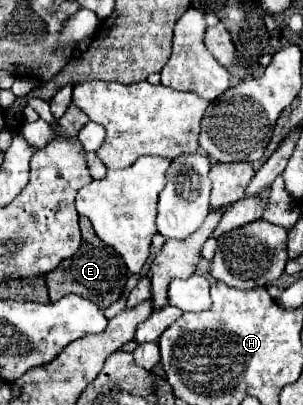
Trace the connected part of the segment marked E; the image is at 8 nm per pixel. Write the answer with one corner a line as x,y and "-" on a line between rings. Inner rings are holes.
80,216
80,230
82,230
82,244
78,252
58,264
52,272
46,274
46,284
50,292
50,300
56,302
66,294
78,294
82,298
92,300
100,310
106,310
114,300
120,298
122,288
126,284
126,264
122,260
122,276
120,276
120,254
106,246
92,230
88,218

